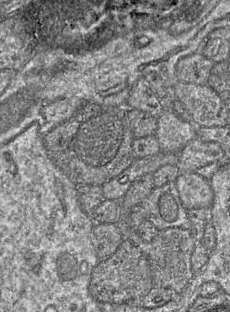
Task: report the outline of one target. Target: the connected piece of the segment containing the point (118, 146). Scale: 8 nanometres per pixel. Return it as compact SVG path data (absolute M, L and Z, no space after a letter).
M82 105L71 119L50 130L44 137L47 154L75 185L100 185L120 175L135 160L127 107Z

